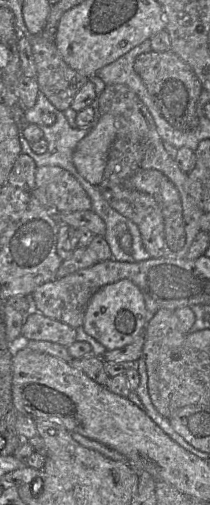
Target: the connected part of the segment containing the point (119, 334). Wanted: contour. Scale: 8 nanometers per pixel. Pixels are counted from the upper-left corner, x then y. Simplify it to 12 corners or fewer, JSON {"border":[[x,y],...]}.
{"border":[[123,279],[101,287],[82,328],[107,351],[145,334],[143,292]]}

